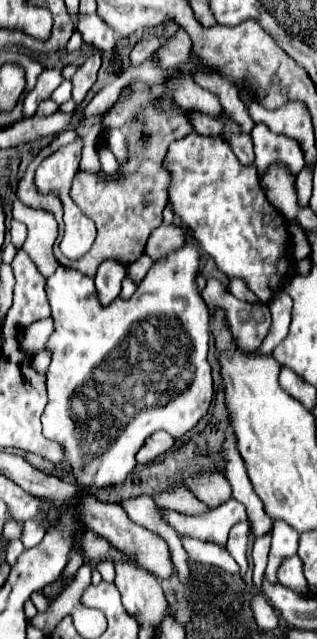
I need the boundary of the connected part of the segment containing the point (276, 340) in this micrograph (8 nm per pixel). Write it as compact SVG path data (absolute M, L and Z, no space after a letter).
M284 291L278 292L269 303L272 317L270 331L254 353L270 354L286 337L291 322L292 299Z

